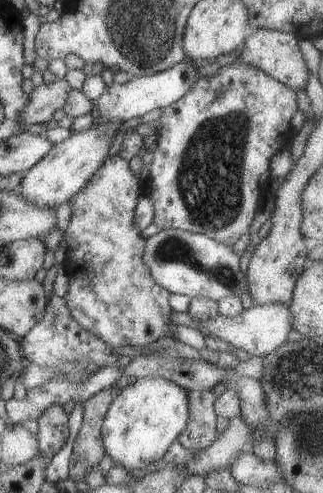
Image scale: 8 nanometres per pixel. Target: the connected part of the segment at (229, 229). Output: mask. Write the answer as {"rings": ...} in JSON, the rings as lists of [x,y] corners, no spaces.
{"rings":[[[240,61],[233,62],[231,65],[219,67],[212,77],[199,77],[182,97],[179,97],[176,101],[161,109],[162,112],[158,119],[158,121],[160,121],[160,128],[156,133],[156,147],[152,153],[149,166],[148,180],[150,193],[148,193],[148,197],[153,205],[151,222],[158,229],[178,228],[179,230],[204,234],[206,237],[212,238],[214,241],[225,246],[234,245],[242,235],[248,234],[248,227],[250,227],[250,222],[252,221],[252,217],[254,217],[256,207],[258,207],[258,201],[260,201],[260,197],[264,195],[262,191],[266,191],[266,187],[268,187],[268,163],[270,163],[270,157],[272,157],[276,151],[288,147],[288,143],[292,139],[293,132],[288,121],[290,121],[290,117],[294,115],[296,109],[296,91],[272,79],[272,77],[266,75],[262,70],[250,64],[244,64]]]}

